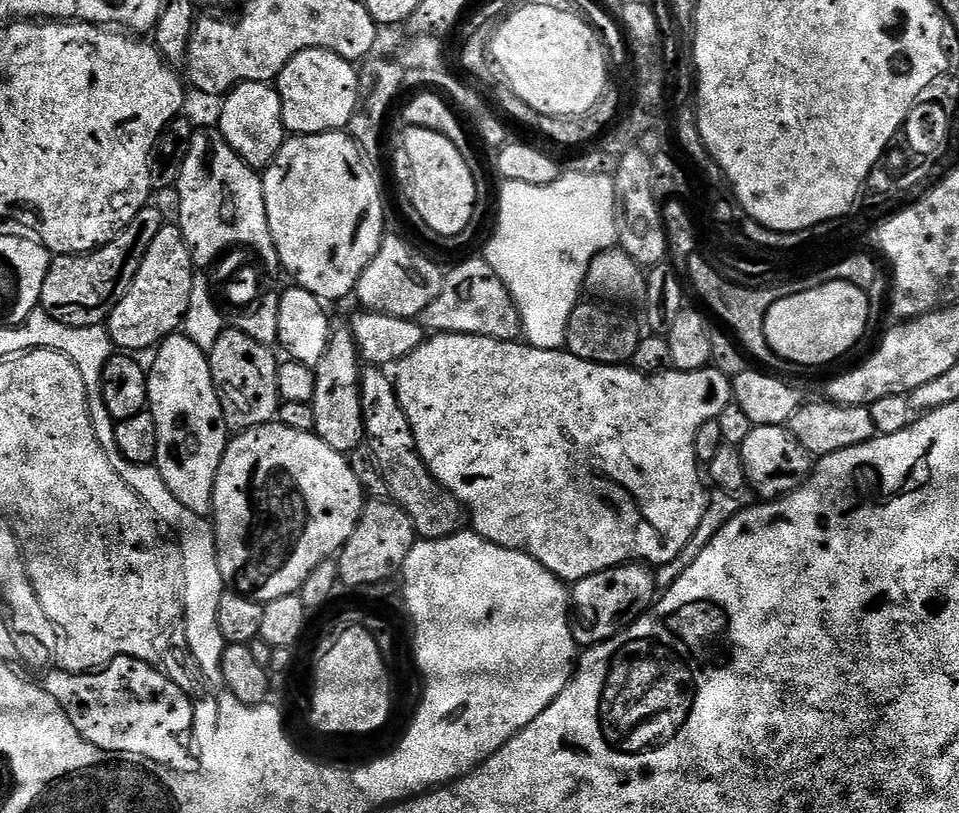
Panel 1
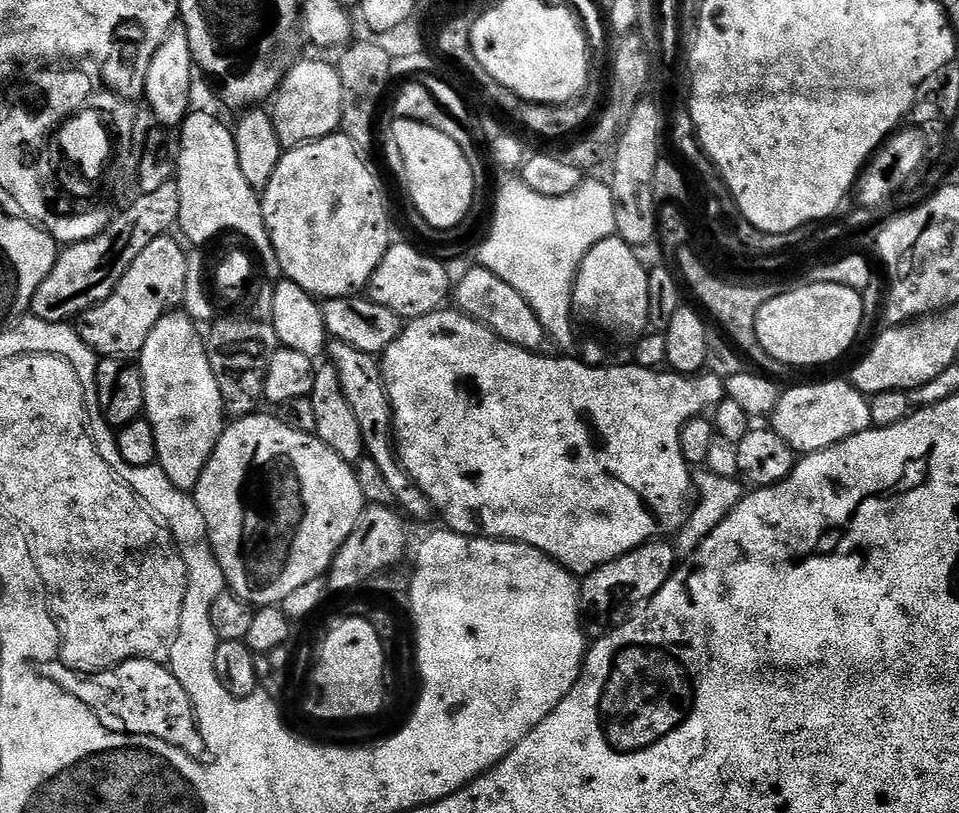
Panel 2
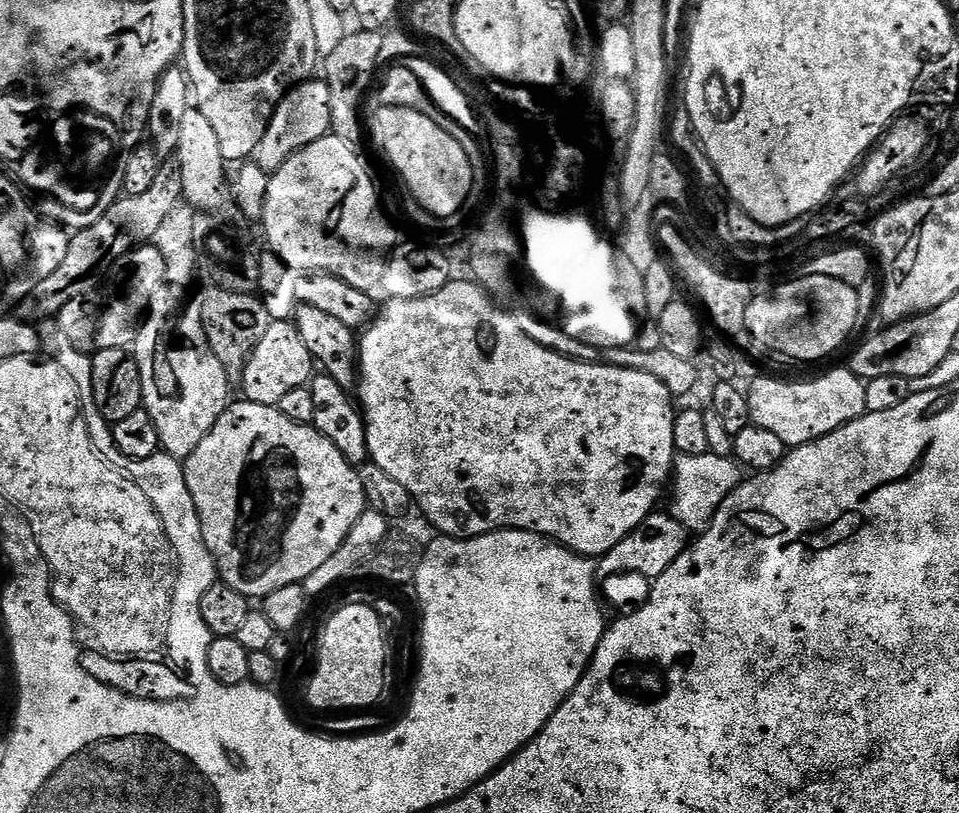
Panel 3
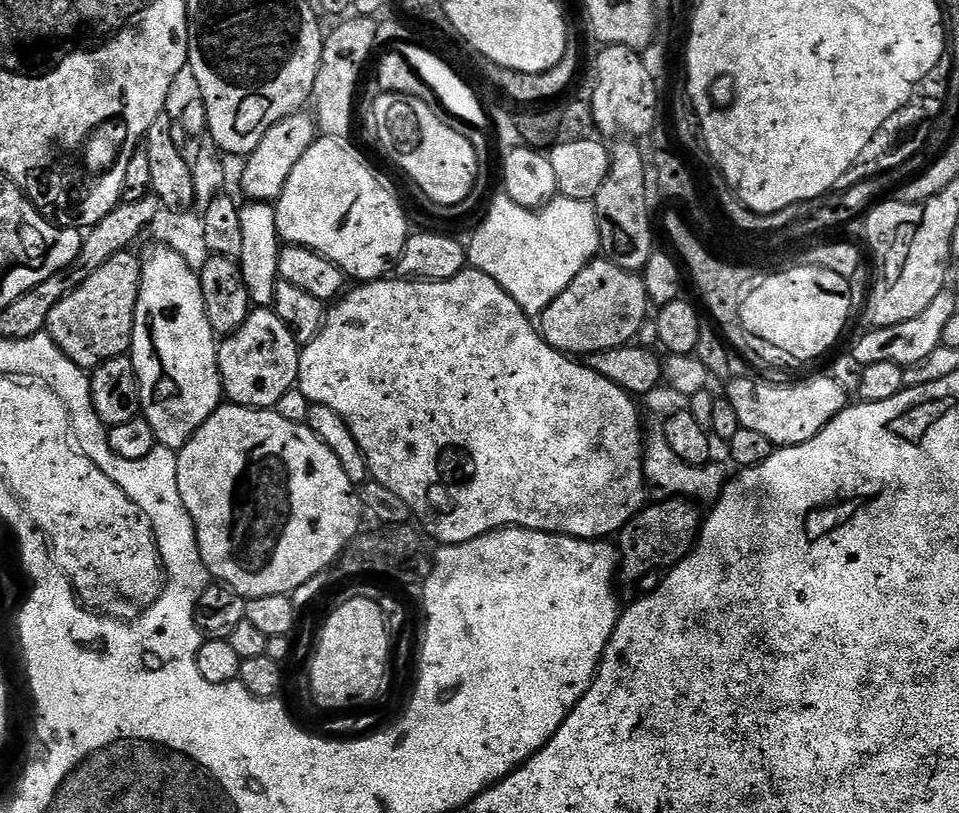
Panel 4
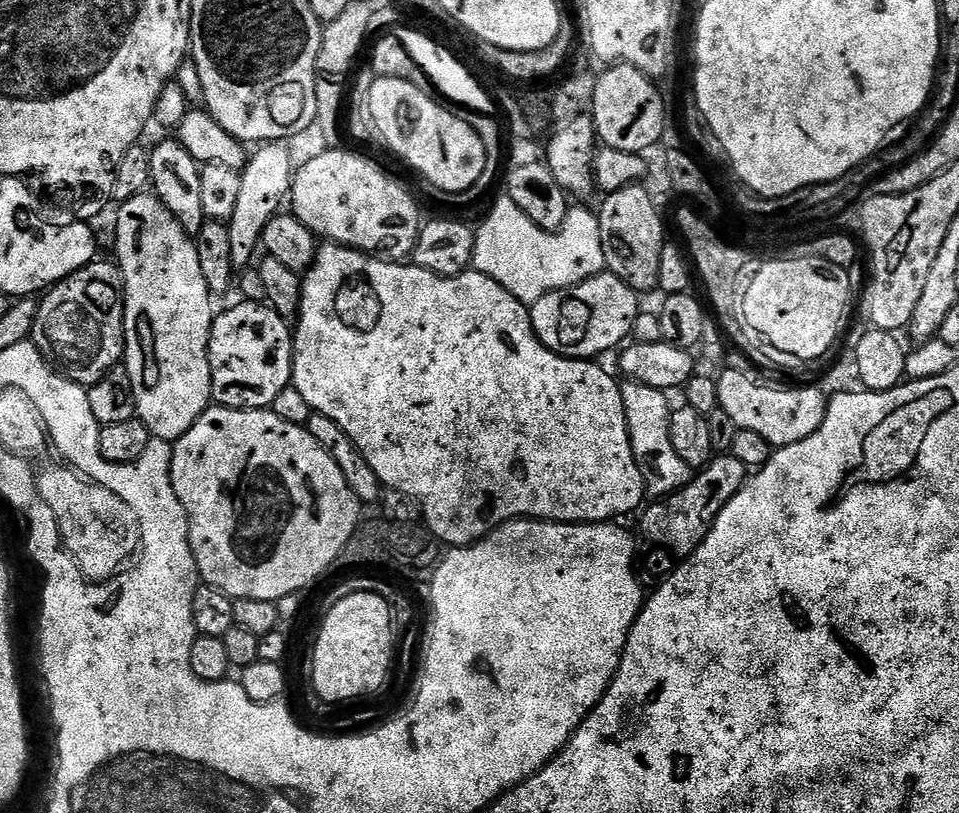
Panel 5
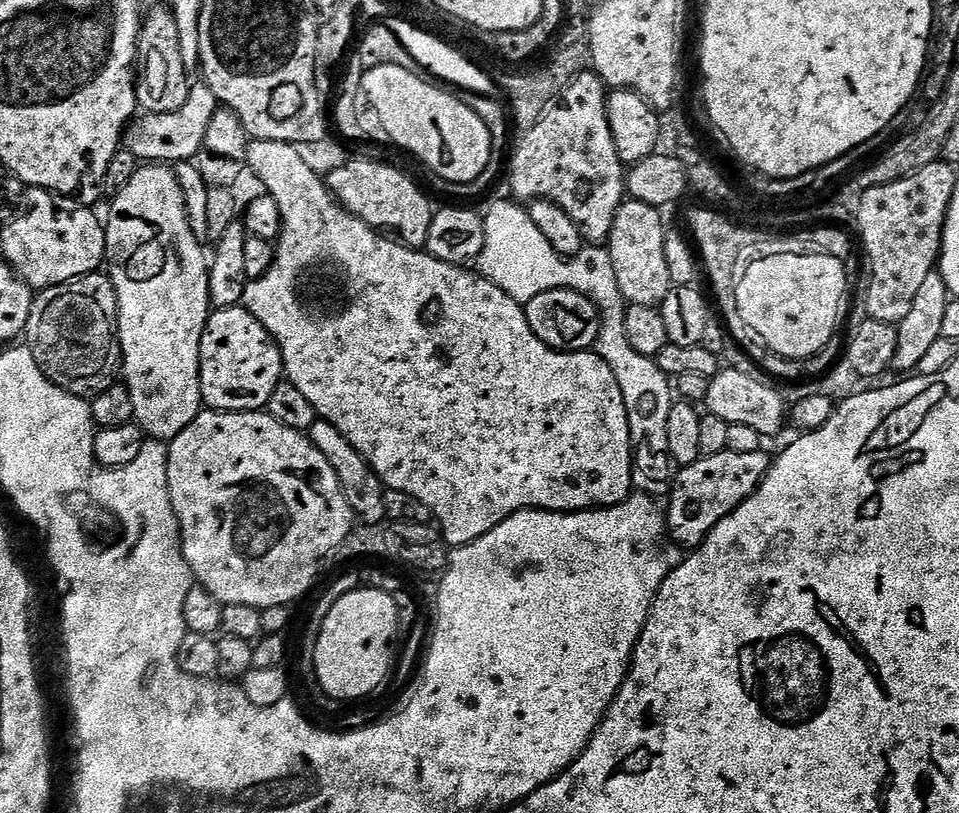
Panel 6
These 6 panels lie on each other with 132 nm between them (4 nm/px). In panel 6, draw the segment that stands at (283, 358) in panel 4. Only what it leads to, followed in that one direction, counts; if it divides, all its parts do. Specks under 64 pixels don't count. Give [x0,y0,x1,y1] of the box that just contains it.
[200,308,284,412]

